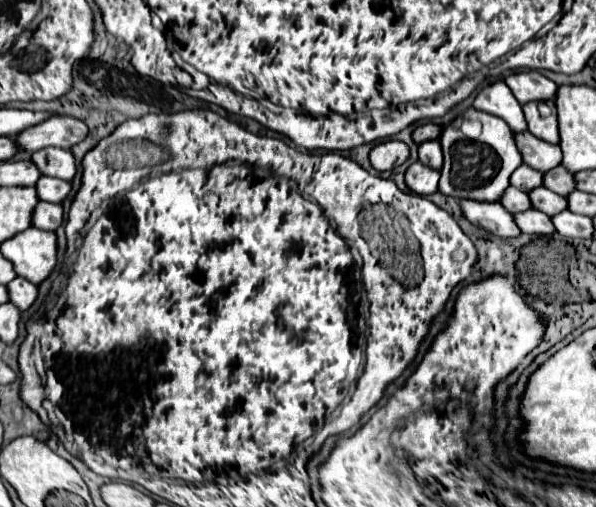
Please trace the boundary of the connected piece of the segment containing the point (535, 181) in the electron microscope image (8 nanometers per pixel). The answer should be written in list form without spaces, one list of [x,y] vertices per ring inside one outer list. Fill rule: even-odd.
[[[522,164],[522,166],[510,176],[510,184],[516,186],[518,190],[522,190],[522,192],[530,192],[530,190],[542,186],[542,172],[534,170],[534,168],[526,166],[526,164]]]

